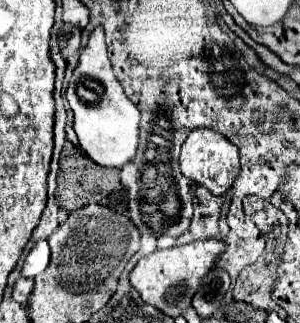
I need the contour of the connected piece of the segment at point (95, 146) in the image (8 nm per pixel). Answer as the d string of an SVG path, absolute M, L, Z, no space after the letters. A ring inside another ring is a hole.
M97 26L91 32L89 42L79 56L79 66L71 76L65 96L73 110L73 128L79 138L79 146L95 164L107 168L121 168L123 164L133 160L139 144L141 114L137 106L125 96L121 84L113 74L107 56L103 26Z

